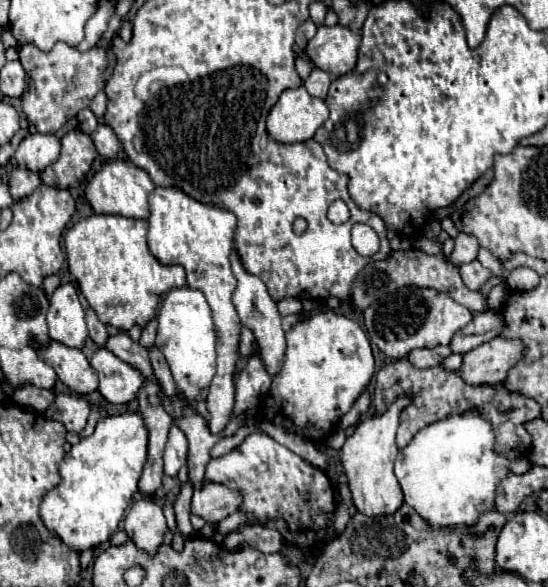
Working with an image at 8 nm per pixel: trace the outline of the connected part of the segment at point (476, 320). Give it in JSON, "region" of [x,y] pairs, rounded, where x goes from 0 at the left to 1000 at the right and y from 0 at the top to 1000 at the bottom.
{"region":[[[898,528],[876,532],[858,545],[854,555],[832,566],[832,572],[821,583],[821,596],[825,603],[850,603],[854,596],[912,572],[916,559],[920,559],[920,542],[909,532]]]}

